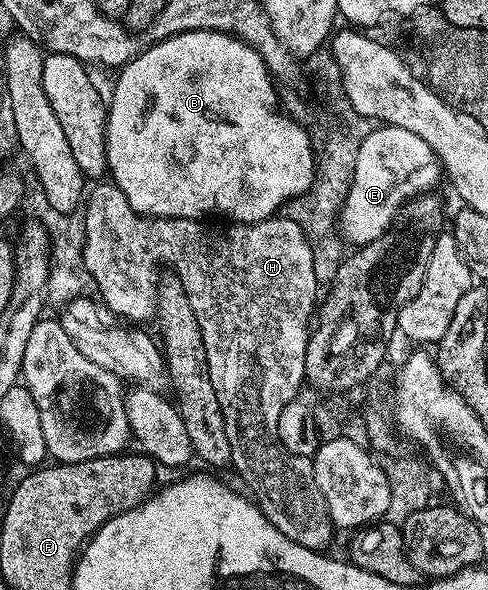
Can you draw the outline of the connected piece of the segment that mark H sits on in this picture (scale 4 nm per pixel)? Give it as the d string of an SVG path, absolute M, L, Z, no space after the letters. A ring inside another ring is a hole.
M101 180L94 186L97 187L93 191L92 189L88 191L83 202L85 244L81 258L85 262L86 275L91 279L91 282L93 277L93 282L97 285L98 292L96 291L96 293L105 309L129 324L145 324L148 318L150 321L157 313L157 284L159 281L157 269L160 266L173 266L172 273L181 279L183 292L187 294L187 300L195 312L195 320L199 320L203 348L205 349L205 369L211 380L211 388L215 388L215 396L219 396L219 408L223 412L223 420L227 424L227 440L231 440L232 469L235 468L241 473L242 480L249 485L250 491L248 490L248 493L252 495L255 502L255 497L257 497L256 505L267 516L267 520L271 520L271 524L275 524L275 528L279 528L279 532L283 532L283 536L295 540L295 544L303 544L303 548L324 551L325 545L332 540L333 534L335 535L335 527L329 515L327 504L323 500L323 492L319 492L319 484L315 484L313 460L287 452L287 448L283 448L280 440L277 439L279 412L283 412L286 404L302 393L301 386L303 387L305 382L305 353L311 333L311 319L314 317L315 307L319 302L319 287L315 280L315 260L311 252L311 244L307 240L303 228L299 228L299 224L295 220L284 216L274 216L262 222L217 224L221 226L208 226L210 224L208 221L196 218L146 218L133 211L131 204L127 204L127 196L123 196L121 189L114 186L112 181Z

